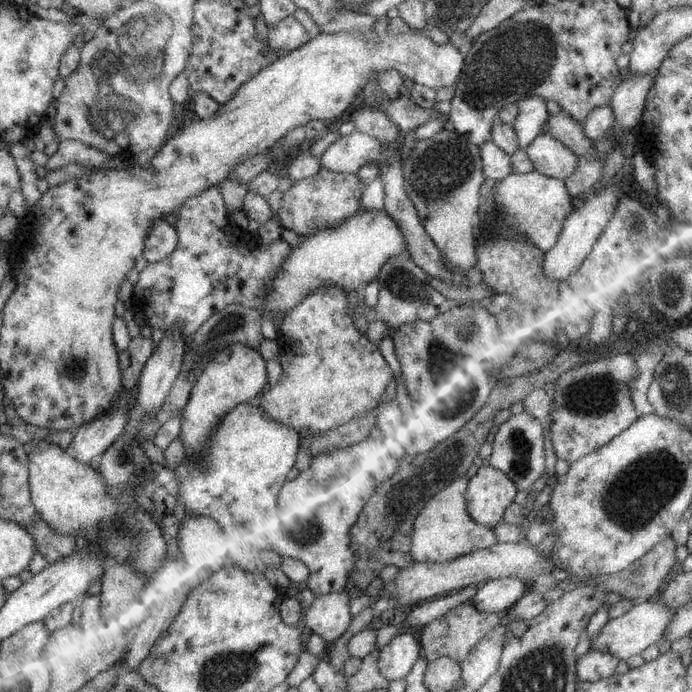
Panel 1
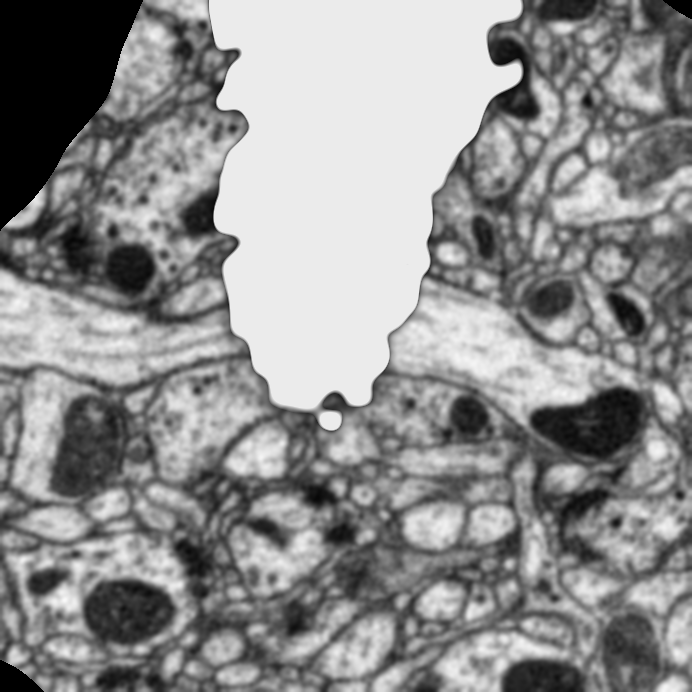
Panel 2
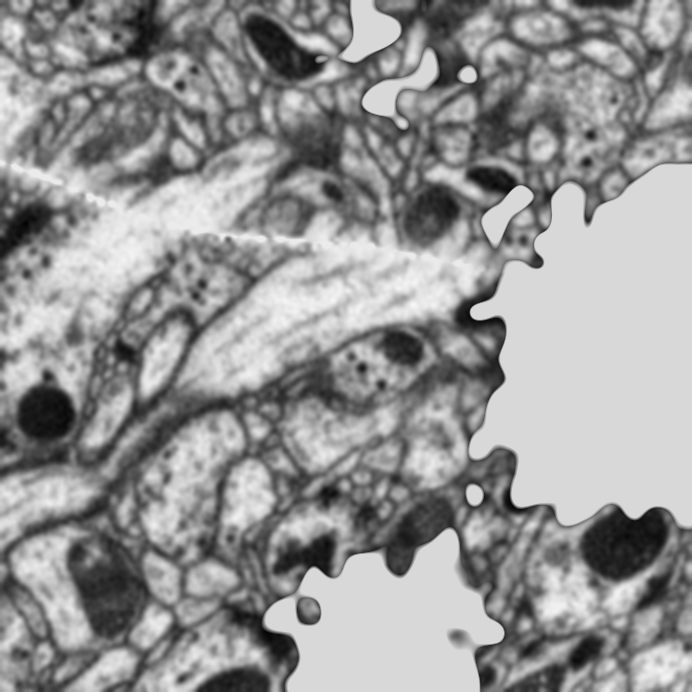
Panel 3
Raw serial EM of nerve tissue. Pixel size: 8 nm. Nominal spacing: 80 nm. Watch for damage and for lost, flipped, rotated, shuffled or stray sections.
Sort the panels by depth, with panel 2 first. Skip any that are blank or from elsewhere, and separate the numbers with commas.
2, 3, 1

